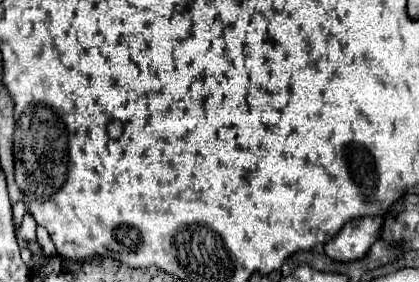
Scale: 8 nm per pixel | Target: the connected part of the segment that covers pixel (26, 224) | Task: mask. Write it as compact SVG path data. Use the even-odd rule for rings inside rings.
M30 213L24 215L20 229L16 231L16 239L20 245L28 245L28 243L38 243L36 239L36 221L32 219Z

